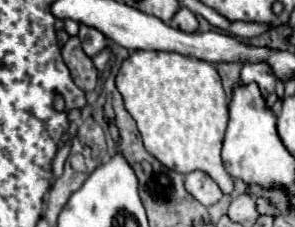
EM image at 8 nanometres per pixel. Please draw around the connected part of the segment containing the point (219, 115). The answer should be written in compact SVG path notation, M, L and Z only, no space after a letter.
M132 51L120 65L116 87L150 155L180 173L190 173L194 169L208 173L222 193L234 189L232 177L226 173L220 159L228 125L228 99L220 75L210 63L166 51Z

